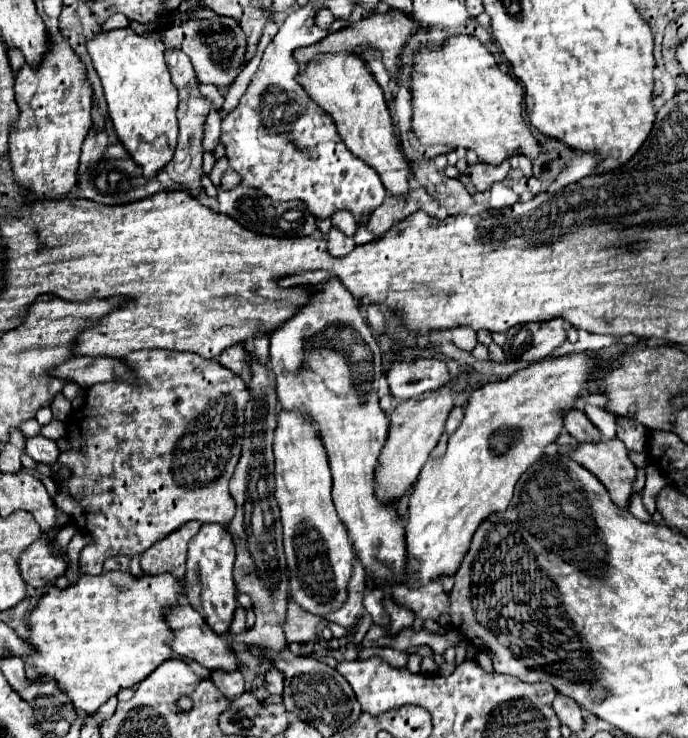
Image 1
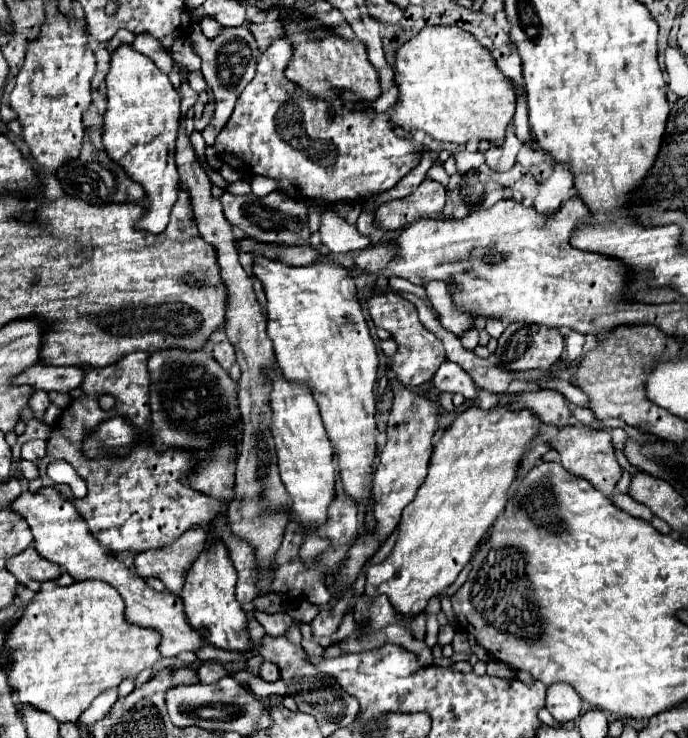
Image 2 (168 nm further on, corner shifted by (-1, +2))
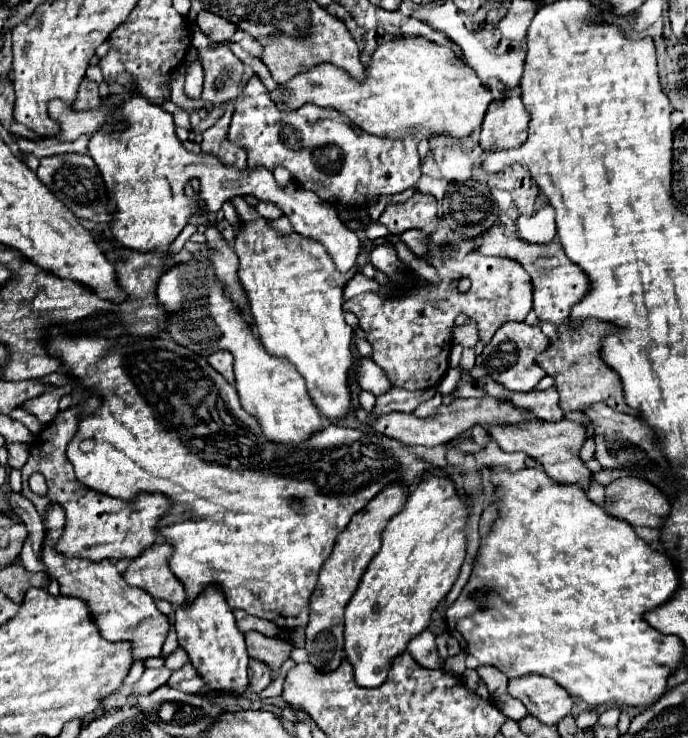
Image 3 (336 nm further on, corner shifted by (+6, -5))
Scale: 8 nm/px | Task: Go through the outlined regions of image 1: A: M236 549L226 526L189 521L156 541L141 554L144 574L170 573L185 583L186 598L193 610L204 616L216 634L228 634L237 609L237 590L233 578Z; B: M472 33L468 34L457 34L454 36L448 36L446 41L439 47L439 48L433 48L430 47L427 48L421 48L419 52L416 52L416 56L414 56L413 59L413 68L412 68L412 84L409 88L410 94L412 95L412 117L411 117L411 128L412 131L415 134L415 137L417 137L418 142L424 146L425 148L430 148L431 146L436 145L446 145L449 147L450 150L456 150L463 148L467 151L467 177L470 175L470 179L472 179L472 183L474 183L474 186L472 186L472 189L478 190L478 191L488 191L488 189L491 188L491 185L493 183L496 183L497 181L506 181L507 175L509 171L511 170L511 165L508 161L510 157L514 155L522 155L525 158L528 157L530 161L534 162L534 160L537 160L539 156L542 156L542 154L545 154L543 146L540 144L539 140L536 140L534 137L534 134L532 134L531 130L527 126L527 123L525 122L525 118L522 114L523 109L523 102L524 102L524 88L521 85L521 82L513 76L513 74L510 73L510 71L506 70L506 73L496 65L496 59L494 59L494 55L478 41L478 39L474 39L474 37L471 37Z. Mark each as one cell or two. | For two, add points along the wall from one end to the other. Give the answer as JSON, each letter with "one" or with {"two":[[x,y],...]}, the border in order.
{"A":{"two":[[202,524],[187,543],[183,580]]},"B":{"two":[[467,151],[471,151],[488,165],[498,165],[507,160]]}}

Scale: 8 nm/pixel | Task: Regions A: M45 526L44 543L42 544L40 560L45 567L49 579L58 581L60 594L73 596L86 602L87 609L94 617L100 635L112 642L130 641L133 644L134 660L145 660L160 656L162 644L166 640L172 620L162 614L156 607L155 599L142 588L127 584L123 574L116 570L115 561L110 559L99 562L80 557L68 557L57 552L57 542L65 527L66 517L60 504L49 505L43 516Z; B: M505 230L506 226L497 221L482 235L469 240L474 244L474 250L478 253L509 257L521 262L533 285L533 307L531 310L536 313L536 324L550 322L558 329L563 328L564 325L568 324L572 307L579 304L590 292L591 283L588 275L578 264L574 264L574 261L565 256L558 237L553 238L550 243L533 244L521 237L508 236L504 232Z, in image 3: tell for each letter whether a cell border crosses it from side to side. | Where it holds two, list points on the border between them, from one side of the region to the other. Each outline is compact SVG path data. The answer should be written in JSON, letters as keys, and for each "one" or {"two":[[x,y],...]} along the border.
{"A":"one","B":"one"}

